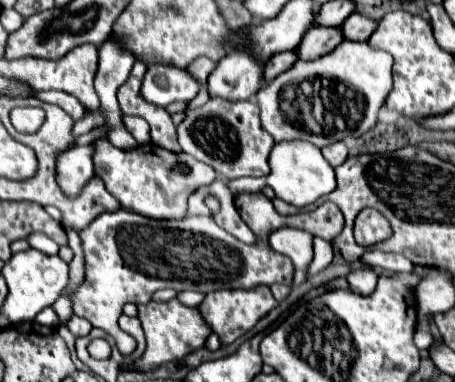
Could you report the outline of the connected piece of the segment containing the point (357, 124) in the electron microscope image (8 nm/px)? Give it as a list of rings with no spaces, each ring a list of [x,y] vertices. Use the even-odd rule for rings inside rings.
[[[342,41],[334,51],[322,55],[320,59],[302,61],[298,59],[288,71],[280,73],[276,79],[266,83],[258,95],[256,103],[260,107],[262,127],[274,137],[276,143],[304,139],[316,147],[326,147],[346,137],[360,137],[370,131],[378,121],[378,109],[384,105],[392,89],[392,55],[382,49],[374,49],[368,41]]]

